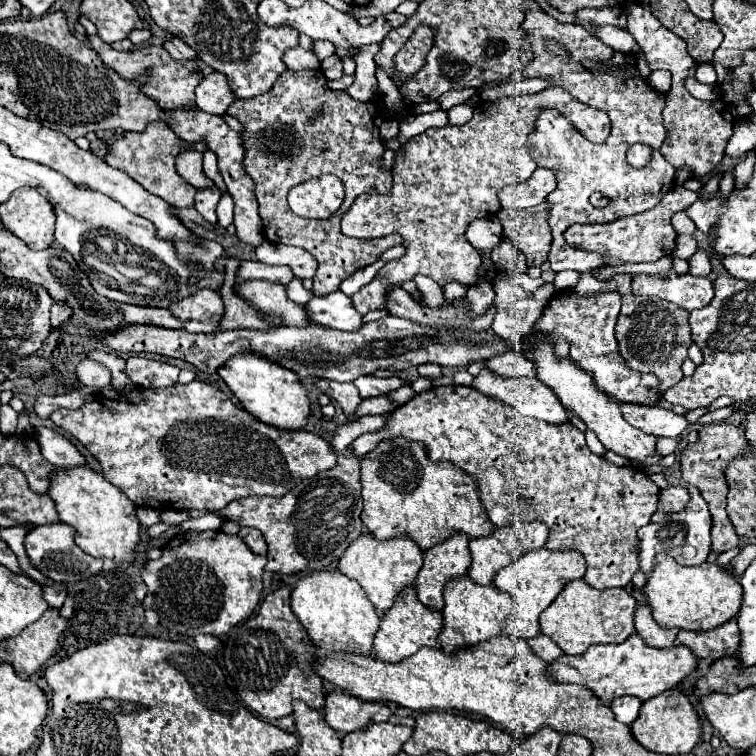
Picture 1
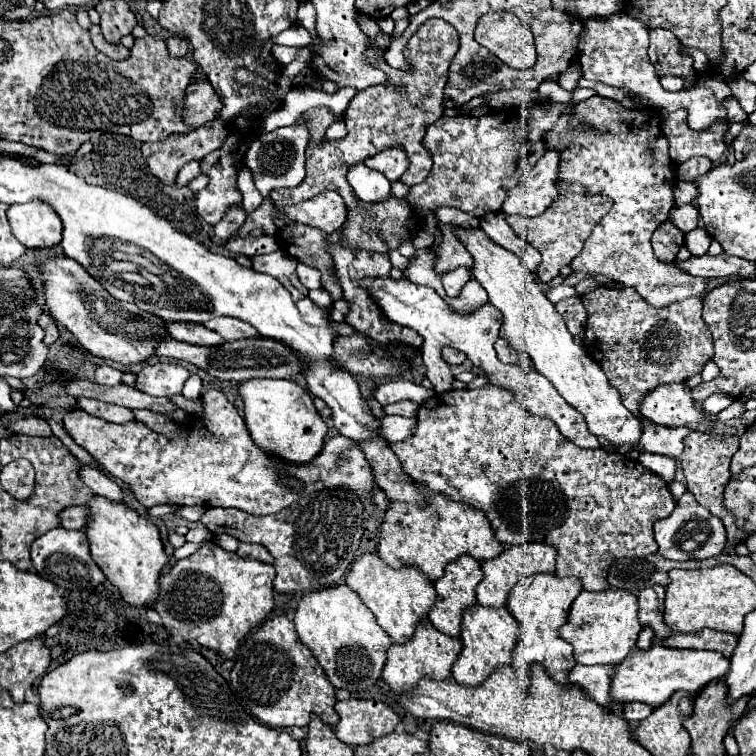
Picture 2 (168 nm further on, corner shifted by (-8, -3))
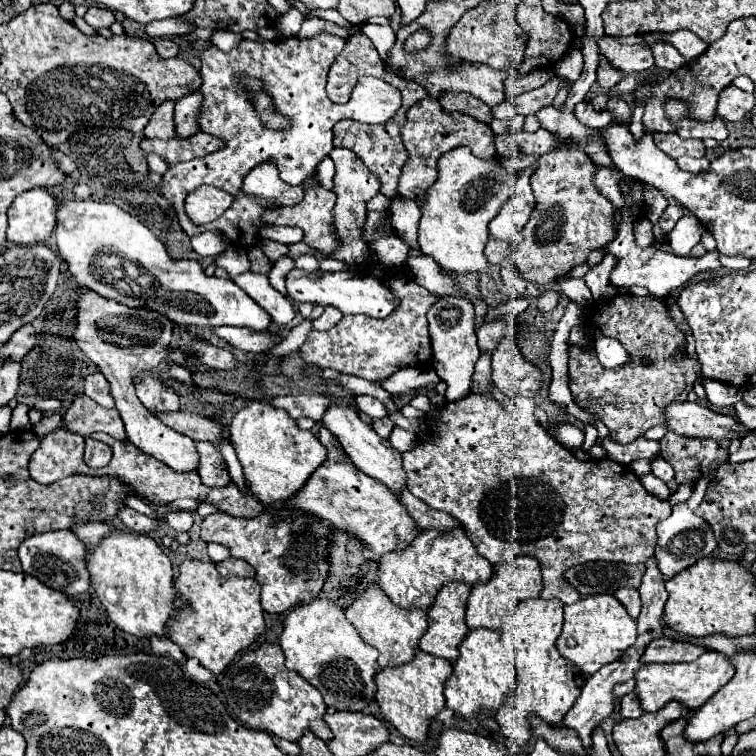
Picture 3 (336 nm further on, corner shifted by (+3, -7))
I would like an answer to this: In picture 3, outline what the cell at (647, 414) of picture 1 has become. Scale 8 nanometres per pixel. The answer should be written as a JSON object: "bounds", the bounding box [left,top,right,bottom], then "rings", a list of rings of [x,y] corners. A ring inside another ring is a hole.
{"bounds":[650,454,674,482],"rings":[[[656,454],[656,456],[650,460],[650,468],[652,468],[652,474],[658,476],[660,480],[664,480],[664,482],[668,482],[668,480],[674,478],[674,470],[672,470],[672,466],[670,466],[660,454]]]}

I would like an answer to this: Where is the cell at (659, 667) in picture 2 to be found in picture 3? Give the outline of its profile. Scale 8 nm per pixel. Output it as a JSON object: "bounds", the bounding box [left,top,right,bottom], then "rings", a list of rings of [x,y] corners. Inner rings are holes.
{"bounds":[634,652,734,712],"rings":[[[708,652],[690,664],[680,664],[680,662],[678,664],[642,664],[640,670],[634,674],[634,680],[636,680],[634,694],[638,696],[640,708],[644,712],[656,712],[670,700],[678,700],[684,706],[696,710],[716,690],[720,690],[720,686],[724,686],[724,682],[728,682],[732,674],[734,674],[734,666],[730,664],[728,656],[718,652]]]}

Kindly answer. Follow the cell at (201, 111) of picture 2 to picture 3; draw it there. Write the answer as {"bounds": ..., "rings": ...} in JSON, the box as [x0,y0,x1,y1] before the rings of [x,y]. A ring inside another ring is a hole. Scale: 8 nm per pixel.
{"bounds":[144,102,176,140],"rings":[[[162,102],[158,106],[158,110],[152,114],[144,136],[146,138],[162,138],[162,140],[170,140],[176,138],[176,124],[174,124],[174,102]]]}

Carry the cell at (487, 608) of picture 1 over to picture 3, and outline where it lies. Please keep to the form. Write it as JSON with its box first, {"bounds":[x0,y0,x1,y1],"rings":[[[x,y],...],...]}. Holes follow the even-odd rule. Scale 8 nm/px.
{"bounds":[444,628,516,718],"rings":[[[486,628],[468,630],[466,638],[460,644],[460,656],[452,664],[452,674],[444,684],[446,706],[466,718],[476,716],[482,710],[496,712],[504,704],[504,698],[508,698],[508,694],[512,692],[514,682],[516,682],[514,662],[510,660],[510,668],[502,662],[500,634]]]}

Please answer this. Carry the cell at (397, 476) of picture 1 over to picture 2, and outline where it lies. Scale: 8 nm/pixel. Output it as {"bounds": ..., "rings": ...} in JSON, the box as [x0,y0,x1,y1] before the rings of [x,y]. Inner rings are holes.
{"bounds":[377,482,503,582],"rings":[[[417,482],[415,488],[427,496],[429,506],[419,510],[413,504],[389,502],[389,508],[385,510],[385,520],[379,526],[377,554],[387,566],[395,570],[403,566],[413,566],[421,570],[427,580],[435,582],[445,574],[445,566],[463,554],[469,554],[477,562],[483,562],[503,552],[503,544],[497,542],[491,524],[483,512],[461,502],[451,502],[443,494],[431,494]]]}

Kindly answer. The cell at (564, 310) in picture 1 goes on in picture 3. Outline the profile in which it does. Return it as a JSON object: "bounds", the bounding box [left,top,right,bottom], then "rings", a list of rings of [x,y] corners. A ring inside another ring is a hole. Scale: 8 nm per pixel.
{"bounds":[664,402,748,442],"rings":[[[698,402],[668,404],[664,408],[664,426],[684,438],[712,438],[716,442],[748,434],[732,416],[712,412]]]}

